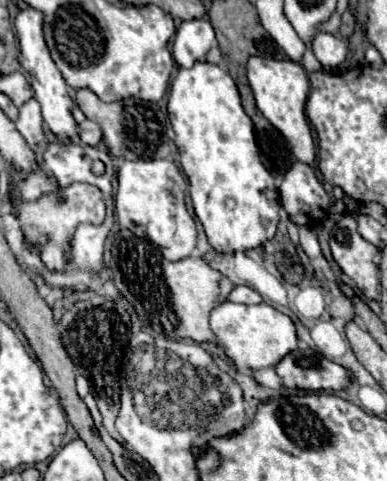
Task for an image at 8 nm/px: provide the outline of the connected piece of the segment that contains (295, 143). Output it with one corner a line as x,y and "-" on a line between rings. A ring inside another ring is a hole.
251,56
247,62
247,78
253,88
257,108
263,116
285,136
291,144
291,152
299,162
313,164
315,162
315,142
309,128
309,120
305,116
305,102
309,94
309,78
301,64
293,60
275,60
275,58
259,58

